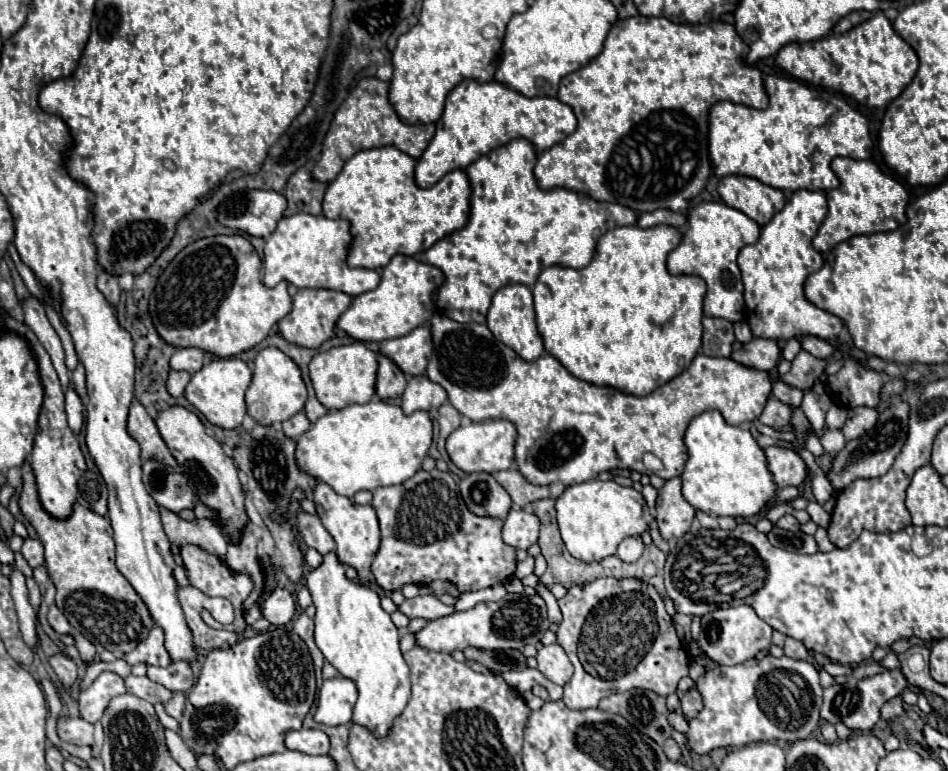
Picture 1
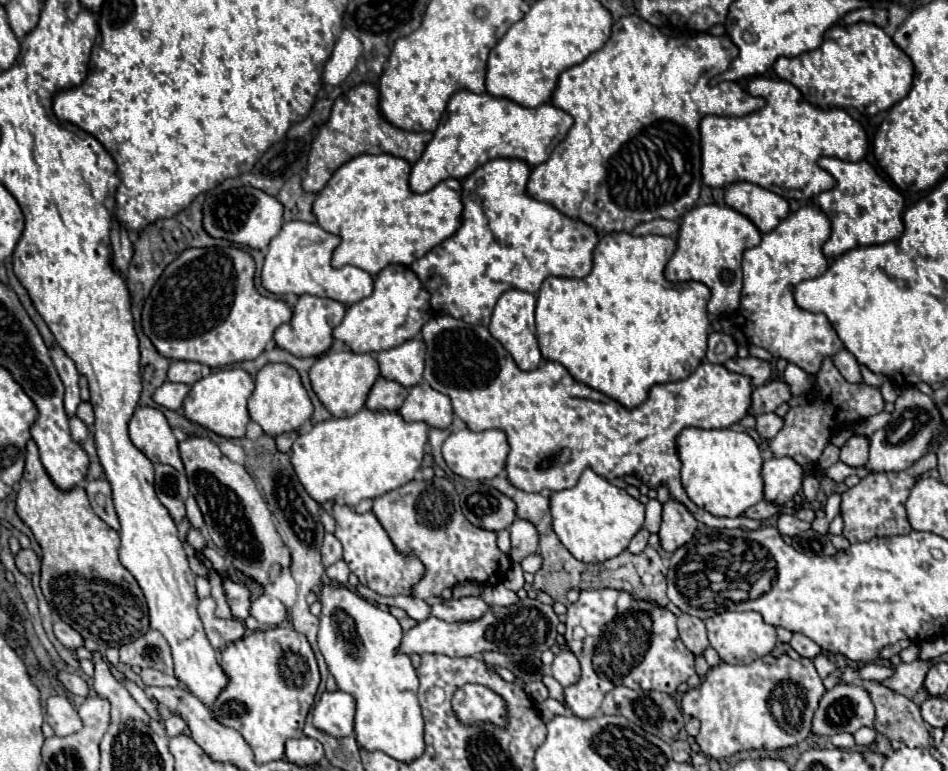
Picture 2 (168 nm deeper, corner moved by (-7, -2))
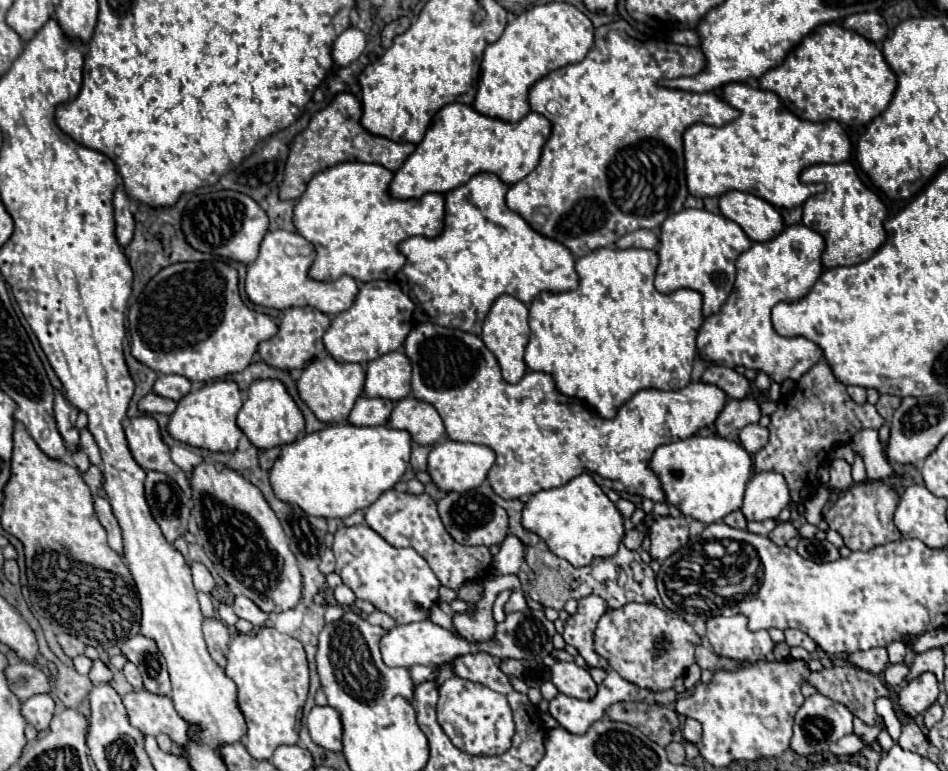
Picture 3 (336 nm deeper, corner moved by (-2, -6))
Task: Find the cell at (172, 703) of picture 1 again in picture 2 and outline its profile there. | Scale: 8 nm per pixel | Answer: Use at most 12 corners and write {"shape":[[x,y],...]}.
{"shape":[[170,715],[164,721],[168,737],[176,737],[184,731],[184,721]]}

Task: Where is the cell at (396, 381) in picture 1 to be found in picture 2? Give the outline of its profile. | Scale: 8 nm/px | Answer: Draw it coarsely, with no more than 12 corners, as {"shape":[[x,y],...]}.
{"shape":[[378,379],[368,393],[366,409],[398,411],[408,389]]}

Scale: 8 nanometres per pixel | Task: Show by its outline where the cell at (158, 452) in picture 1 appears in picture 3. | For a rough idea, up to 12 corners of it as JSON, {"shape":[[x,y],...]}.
{"shape":[[151,415],[125,423],[133,459],[145,471],[167,473],[185,493],[187,475]]}

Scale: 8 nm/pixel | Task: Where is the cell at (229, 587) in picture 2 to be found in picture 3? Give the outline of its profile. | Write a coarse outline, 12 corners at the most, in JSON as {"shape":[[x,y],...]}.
{"shape":[[219,603],[217,613],[229,627],[237,623],[239,617],[227,603]]}

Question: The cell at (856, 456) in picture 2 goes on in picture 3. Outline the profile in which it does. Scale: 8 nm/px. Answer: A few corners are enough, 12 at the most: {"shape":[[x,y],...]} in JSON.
{"shape":[[845,459],[831,461],[829,487],[843,491],[853,485],[851,465]]}

